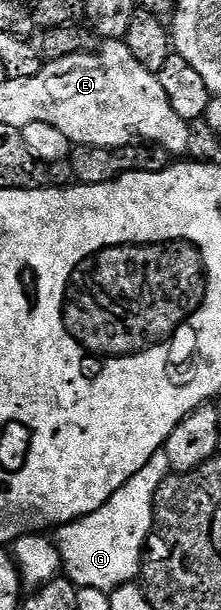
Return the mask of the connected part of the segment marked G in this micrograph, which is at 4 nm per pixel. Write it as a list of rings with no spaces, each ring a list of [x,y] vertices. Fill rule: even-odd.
[[[158,452],[155,456],[151,456],[151,460],[147,460],[147,464],[143,464],[143,468],[139,472],[135,472],[135,476],[131,476],[131,480],[127,480],[127,484],[123,484],[123,488],[119,488],[119,492],[115,492],[115,496],[111,496],[111,500],[107,500],[107,504],[103,504],[103,508],[91,512],[86,518],[79,518],[76,522],[68,522],[67,525],[60,527],[56,531],[55,541],[57,543],[57,551],[61,554],[64,577],[68,578],[78,588],[95,588],[96,590],[104,590],[106,592],[112,592],[121,586],[130,585],[141,573],[141,563],[145,548],[149,541],[149,535],[153,532],[153,501],[157,495],[157,490],[163,484],[163,480],[168,478],[170,473],[171,467],[167,456],[164,452]]]

